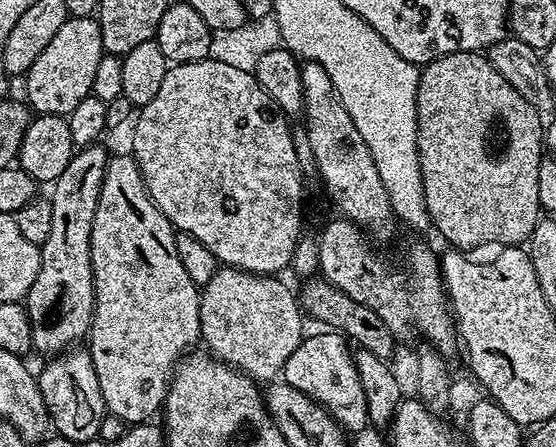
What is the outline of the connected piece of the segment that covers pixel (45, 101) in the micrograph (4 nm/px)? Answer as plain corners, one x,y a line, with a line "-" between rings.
68,17
65,23
61,23
57,35
53,35
49,47
37,55
37,63
33,63
33,67
25,74
26,104
39,115
48,113
61,117
71,113
81,99
91,96
93,75
103,54
98,20
95,17

